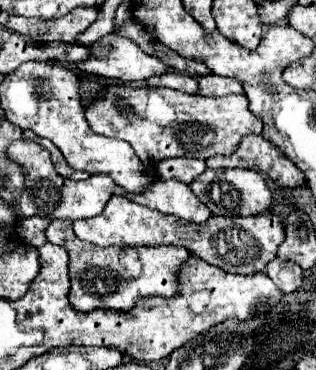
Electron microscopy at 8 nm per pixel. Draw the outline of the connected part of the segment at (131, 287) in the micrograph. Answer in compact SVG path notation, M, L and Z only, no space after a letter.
M54 219L46 231L50 243L64 247L70 255L68 271L70 271L70 303L80 311L92 309L116 309L130 311L140 297L172 297L176 295L176 273L180 265L188 259L188 251L184 247L174 245L158 245L158 247L98 247L88 241L80 241L72 231L72 221Z

